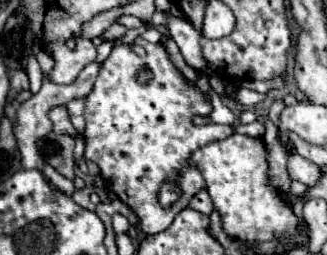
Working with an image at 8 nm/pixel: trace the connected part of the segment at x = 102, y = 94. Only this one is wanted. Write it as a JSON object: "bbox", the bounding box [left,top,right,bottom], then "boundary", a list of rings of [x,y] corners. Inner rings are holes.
{"bbox":[86,37,234,235],"boundary":[[[136,37],[134,45],[144,47],[144,57],[138,57],[130,45],[114,47],[102,63],[92,93],[86,97],[86,159],[100,167],[100,175],[108,189],[138,215],[142,233],[156,235],[170,227],[174,215],[186,209],[198,191],[206,189],[206,181],[198,169],[186,163],[188,157],[198,147],[230,137],[234,129],[216,123],[194,125],[192,119],[196,115],[212,113],[212,101],[198,87],[186,83],[182,73],[172,65],[162,43],[148,43],[146,39]],[[142,69],[152,71],[148,83],[136,81],[136,73]],[[168,177],[180,177],[182,197],[174,207],[162,209],[156,193]]]}

